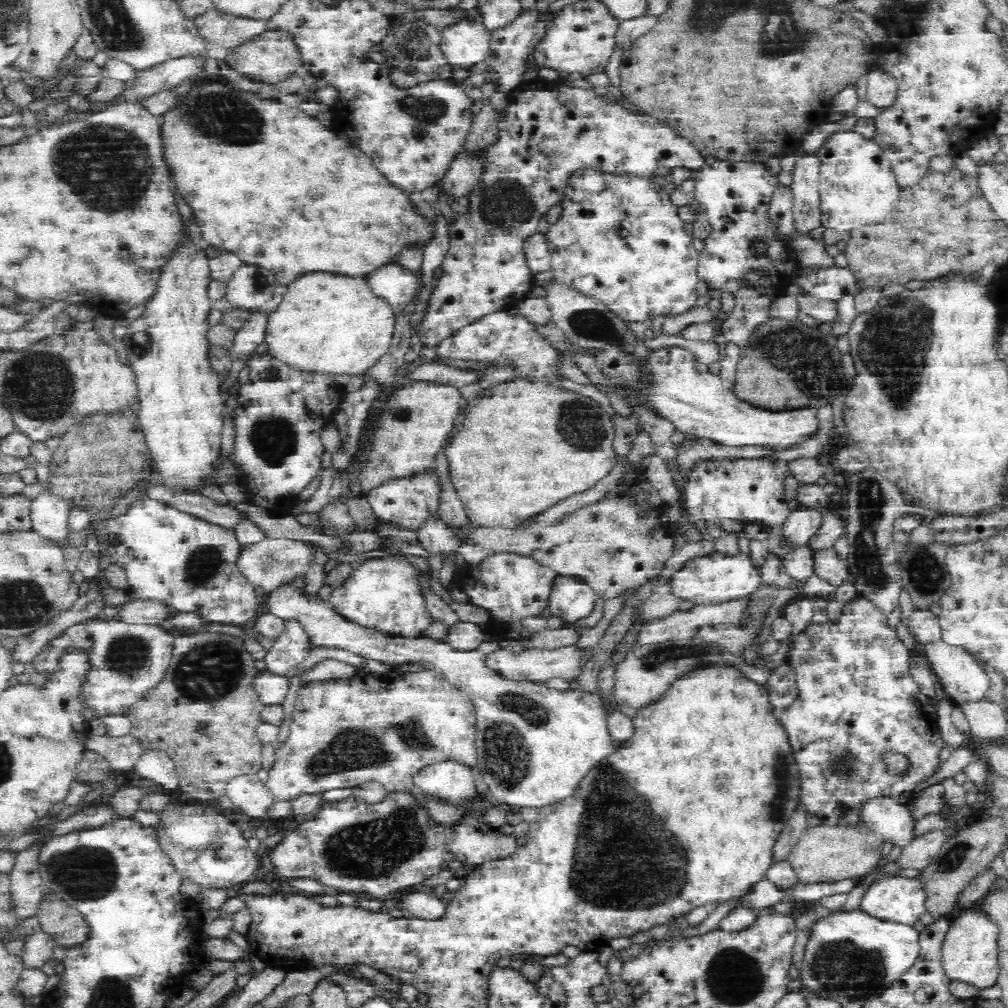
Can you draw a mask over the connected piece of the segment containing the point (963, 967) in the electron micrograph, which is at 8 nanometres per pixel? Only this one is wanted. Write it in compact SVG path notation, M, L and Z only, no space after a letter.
M976 908L962 911L949 926L941 946L941 965L946 976L958 982L966 982L977 990L997 984L1001 971L997 951L996 925L978 913Z

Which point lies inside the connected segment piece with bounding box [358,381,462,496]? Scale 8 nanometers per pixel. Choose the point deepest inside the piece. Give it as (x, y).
(413, 424)

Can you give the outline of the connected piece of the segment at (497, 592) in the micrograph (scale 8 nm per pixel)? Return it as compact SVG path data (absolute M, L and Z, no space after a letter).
M492 553L477 565L465 565L457 572L455 586L466 592L471 604L481 606L491 614L491 620L513 621L540 615L547 606L550 584L556 577L552 569L530 557L512 553Z

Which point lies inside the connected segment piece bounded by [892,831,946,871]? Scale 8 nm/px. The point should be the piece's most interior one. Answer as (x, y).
(918, 853)

